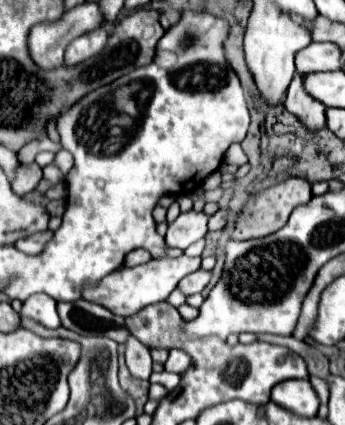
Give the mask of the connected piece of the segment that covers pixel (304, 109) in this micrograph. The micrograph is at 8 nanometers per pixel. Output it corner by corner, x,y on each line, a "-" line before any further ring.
296,72
294,80
290,82
284,104
294,116
298,116
312,130
318,130
326,124
326,106
306,92
304,74
300,72

